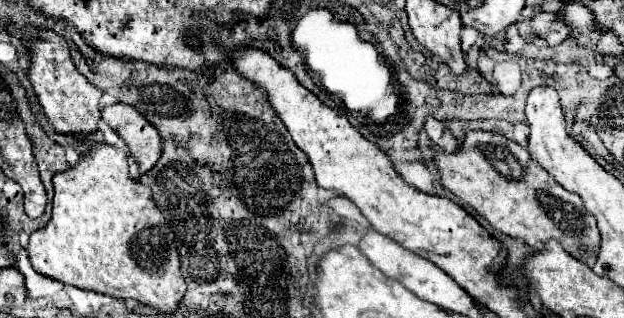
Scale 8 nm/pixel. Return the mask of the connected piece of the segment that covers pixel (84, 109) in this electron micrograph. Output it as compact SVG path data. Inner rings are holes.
M27 24L27 26L23 26L21 40L31 54L31 66L27 68L27 78L37 96L37 102L41 104L41 108L43 108L47 120L53 124L53 128L63 134L95 132L97 122L101 118L99 100L101 100L103 92L77 72L75 64L71 62L65 38L61 34L55 34L53 30L45 30L45 28ZM33 32L37 32L35 38L31 36Z

